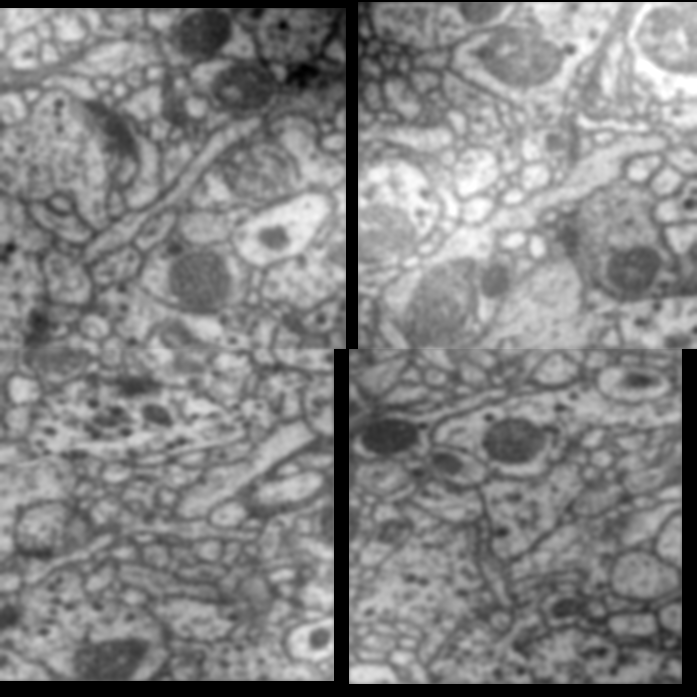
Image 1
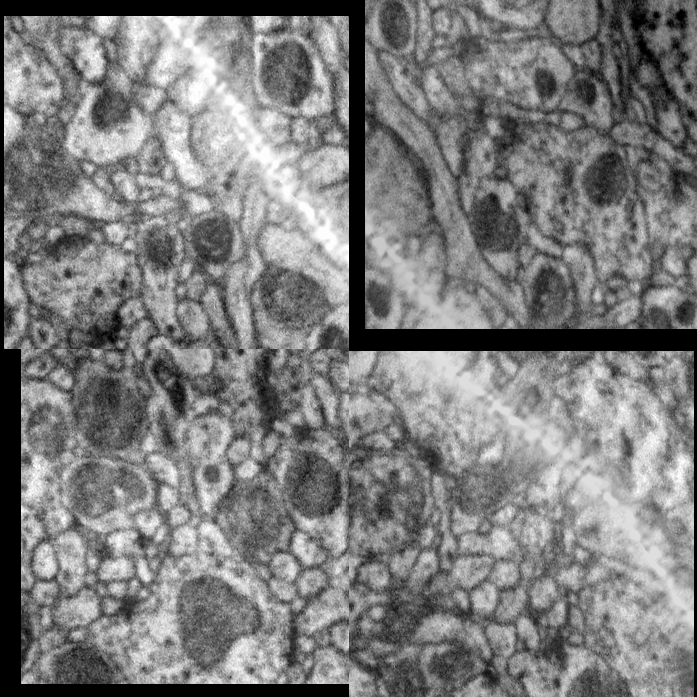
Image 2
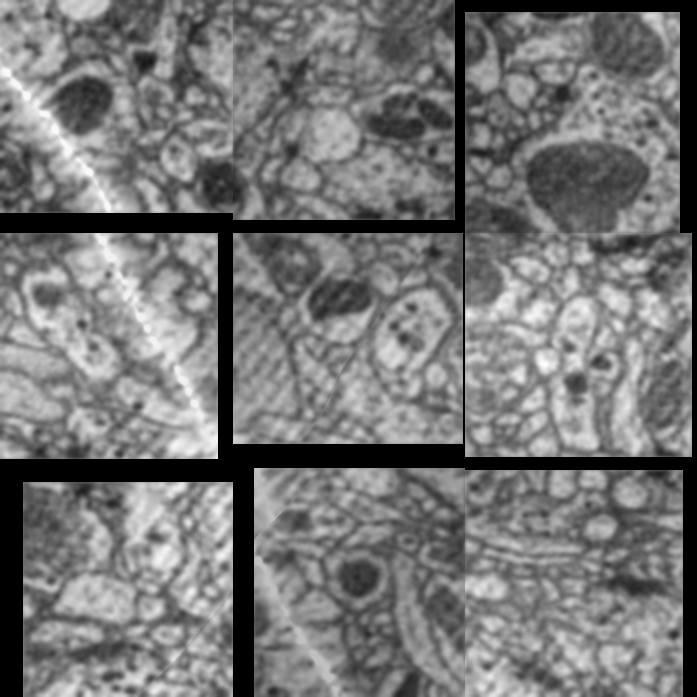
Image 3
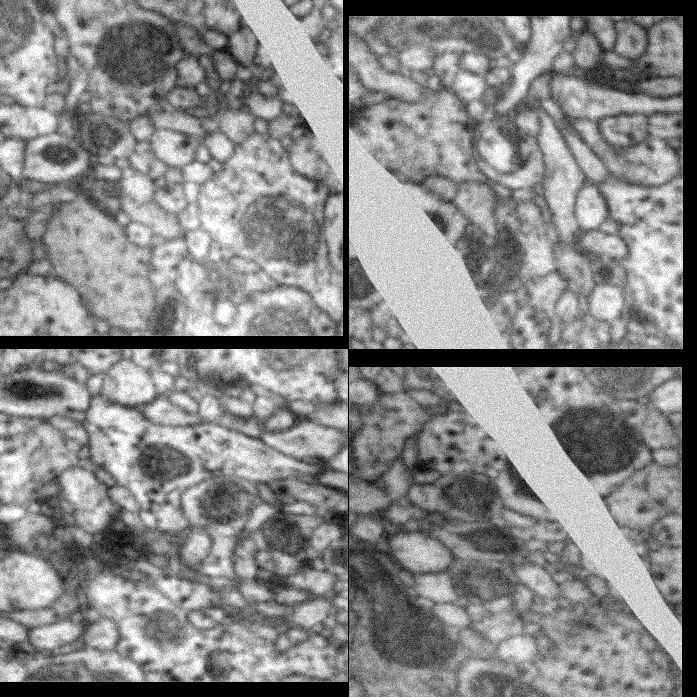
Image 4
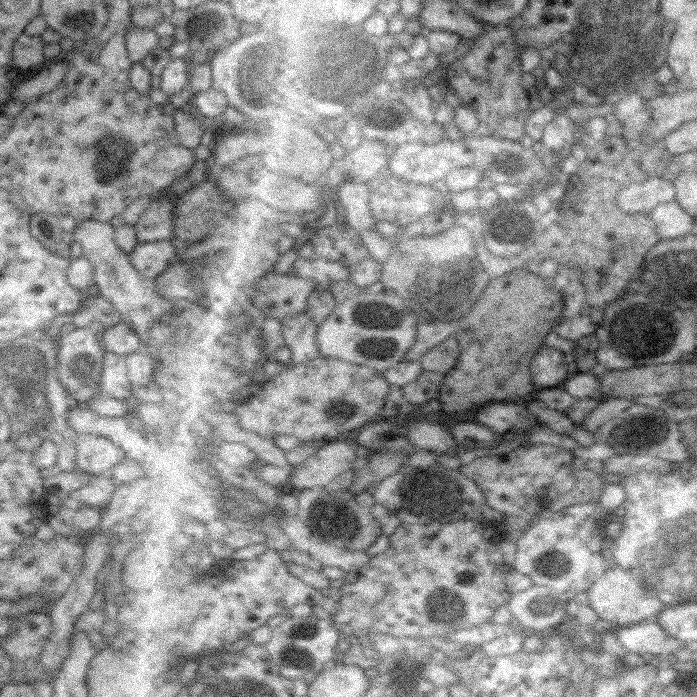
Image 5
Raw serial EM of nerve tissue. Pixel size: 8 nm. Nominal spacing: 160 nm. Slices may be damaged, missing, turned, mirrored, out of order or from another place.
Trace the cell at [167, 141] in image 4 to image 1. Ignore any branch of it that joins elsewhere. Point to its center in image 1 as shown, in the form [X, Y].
[478, 169]

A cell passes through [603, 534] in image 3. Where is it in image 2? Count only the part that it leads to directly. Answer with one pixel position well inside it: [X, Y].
[543, 592]

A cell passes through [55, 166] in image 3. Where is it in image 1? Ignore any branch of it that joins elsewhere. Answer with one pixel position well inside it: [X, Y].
[682, 239]

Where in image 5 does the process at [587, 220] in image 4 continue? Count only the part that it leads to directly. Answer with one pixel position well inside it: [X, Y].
[91, 148]

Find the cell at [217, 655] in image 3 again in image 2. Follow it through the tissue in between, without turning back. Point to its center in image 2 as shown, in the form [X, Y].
[588, 94]

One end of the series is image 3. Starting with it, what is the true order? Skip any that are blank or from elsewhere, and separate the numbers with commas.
3, 2, 5, 1, 4

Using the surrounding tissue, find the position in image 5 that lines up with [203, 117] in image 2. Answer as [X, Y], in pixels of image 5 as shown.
[630, 228]

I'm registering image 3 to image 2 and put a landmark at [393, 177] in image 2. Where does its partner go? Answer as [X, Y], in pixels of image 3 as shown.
[208, 392]

